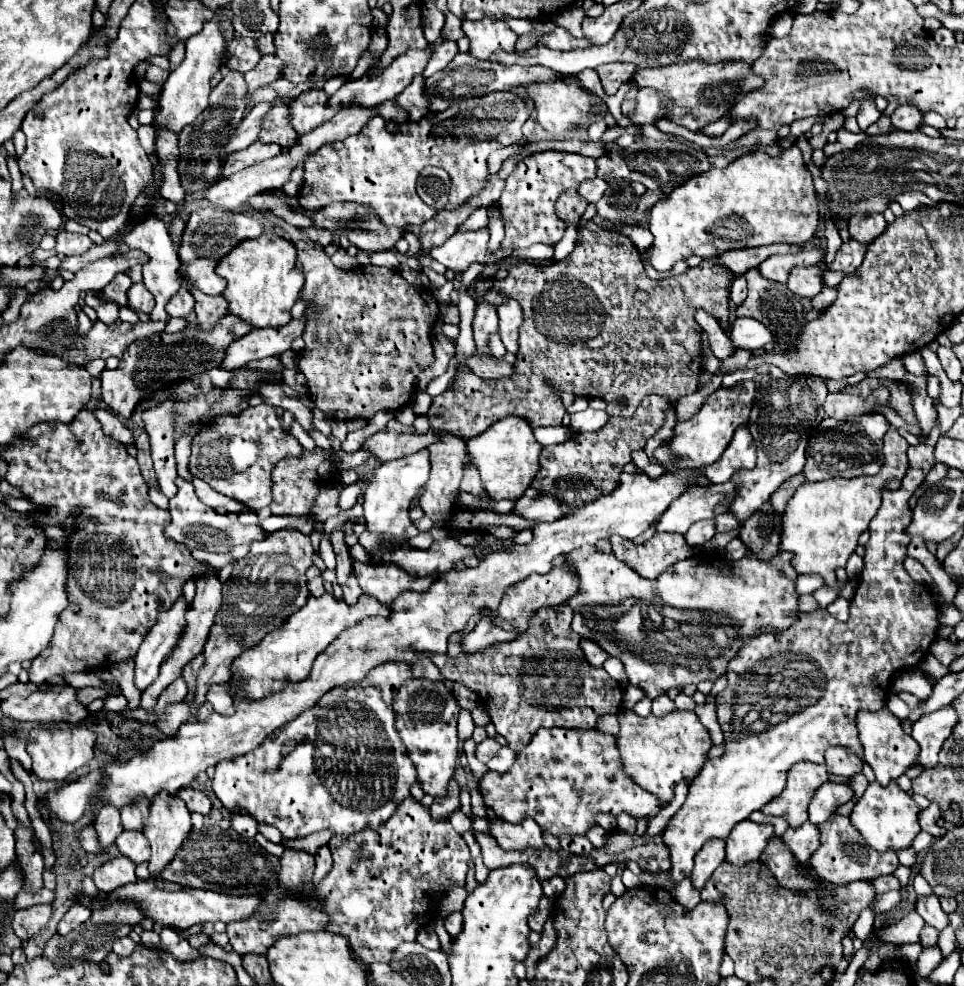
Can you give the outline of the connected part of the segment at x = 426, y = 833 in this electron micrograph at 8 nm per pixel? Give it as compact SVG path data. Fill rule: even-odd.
M407 797L405 801L401 801L401 805L397 807L397 813L393 813L393 817L389 817L389 821L385 825L379 825L377 829L363 829L361 833L355 833L353 837L337 837L333 835L333 839L329 841L329 847L333 851L333 869L331 873L317 885L317 893L321 897L321 903L323 903L323 911L329 913L331 917L331 923L329 923L329 931L331 933L341 933L345 935L351 943L353 943L353 949L365 959L367 965L371 963L389 963L389 957L393 957L395 949L399 947L399 943L403 941L415 941L417 937L417 931L427 925L431 921L431 901L435 897L435 891L437 887L441 887L441 897L457 887L457 885L465 885L465 875L467 875L467 861L469 861L469 847L467 843L463 841L463 837L451 827L449 821L433 821L431 813L427 807L423 807L419 801L415 801L413 797Z

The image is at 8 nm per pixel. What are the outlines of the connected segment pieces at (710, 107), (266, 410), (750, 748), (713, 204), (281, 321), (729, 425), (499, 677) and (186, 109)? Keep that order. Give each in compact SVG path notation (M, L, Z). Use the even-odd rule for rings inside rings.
M685 61L665 67L637 69L635 77L639 87L651 87L661 93L667 93L675 101L675 123L685 125L691 131L701 131L705 125L717 121L725 111L729 111L741 97L763 85L763 79L753 73L751 65L743 61L723 61L723 63L705 63L705 61Z
M261 403L257 407L249 407L239 417L223 417L215 425L215 429L213 427L209 431L201 429L191 445L189 471L193 477L199 477L205 483L209 483L215 491L259 511L259 509L267 507L273 499L273 493L271 493L273 465L277 465L277 461L281 461L285 457L301 457L301 453L303 453L303 447L289 431L283 429L283 425L277 419L275 409L271 405ZM235 437L239 437L241 441L251 441L259 449L253 465L249 465L245 471L237 471L233 467L233 461L237 461L237 459L233 459L231 449L233 447L235 447L235 451L237 451L237 447L241 449L241 445L235 443ZM227 449L229 449L229 453L227 453Z
M937 425L927 441L921 441L915 447L907 449L909 457L909 471L903 479L901 489L897 491L885 491L883 503L873 517L869 531L871 539L867 545L875 545L877 549L867 553L863 559L867 561L867 567L861 573L859 587L851 599L851 617L847 623L841 623L833 619L825 609L817 609L813 613L801 613L799 621L793 623L791 629L781 633L769 633L769 635L757 635L749 639L737 657L729 661L727 669L727 687L717 695L717 717L723 731L723 743L725 751L721 757L711 759L701 767L701 773L693 779L689 787L687 801L683 807L669 819L667 829L663 833L663 839L671 851L671 879L665 883L665 889L671 889L681 879L691 875L693 857L695 853L709 841L709 839L725 839L729 837L731 829L745 821L753 811L761 809L765 803L769 803L773 797L777 797L785 789L787 771L801 761L811 763L823 763L823 751L833 745L847 747L849 751L857 753L861 757L861 743L857 737L857 725L855 717L859 711L877 711L885 707L891 675L897 669L903 667L917 667L925 653L929 651L931 643L937 637L939 619L937 617L921 617L927 613L929 601L925 597L925 587L911 581L907 573L897 573L897 561L885 559L883 555L877 557L877 551L905 551L905 545L909 545L909 535L905 535L905 529L909 527L909 521L913 517L913 511L909 507L909 499L913 491L919 487L919 483L927 477L931 467L935 465L935 453L933 445L939 439L941 427ZM877 531L895 531L897 535L873 535ZM887 537L899 537L899 547L887 541Z
M791 147L777 157L767 153L749 153L727 165L725 169L709 169L691 177L687 183L675 187L667 199L659 201L649 215L649 231L655 241L649 249L649 261L657 271L669 271L677 261L687 261L691 255L703 259L715 259L729 249L759 247L773 243L803 245L807 243L819 225L819 203L813 187L813 177L803 161L799 147Z
M265 233L239 243L237 249L219 261L215 271L227 279L223 295L229 301L231 313L249 321L253 327L281 327L291 321L291 307L305 283L303 273L297 269L297 249L291 241L275 233Z
M739 381L737 385L733 385L729 389L717 389L715 393L711 393L705 399L699 413L695 413L689 421L681 421L675 425L673 441L669 445L657 447L655 459L665 463L665 461L671 461L671 453L677 453L677 455L685 457L681 461L683 469L707 467L707 465L715 463L723 455L723 451L727 449L735 429L741 425L747 425L749 413L753 407L753 397L755 397L755 383L753 381Z
M561 605L557 611L553 607L539 609L537 615L529 619L529 629L521 633L515 641L491 645L489 649L481 649L481 653L461 653L457 659L449 655L427 653L435 667L447 681L455 681L475 691L479 699L493 707L493 725L499 735L507 739L507 747L519 753L541 727L563 727L563 729L593 729L595 721L605 713L617 713L621 703L621 685L607 675L603 667L591 667L585 661L585 655L579 647L579 633L571 629L573 609L569 605Z
M217 17L207 21L201 33L187 39L185 59L181 61L181 65L175 71L171 71L169 79L165 81L165 87L161 93L161 109L155 117L157 125L163 125L175 133L181 133L181 129L185 125L193 123L209 107L209 93L211 93L209 79L221 67L219 55L221 55L223 47L225 47L225 39L217 27Z

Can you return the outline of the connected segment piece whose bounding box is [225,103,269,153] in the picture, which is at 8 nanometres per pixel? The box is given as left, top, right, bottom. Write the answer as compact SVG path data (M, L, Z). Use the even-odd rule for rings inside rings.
M265 103L255 105L255 107L247 113L247 117L243 119L243 123L235 129L235 133L233 133L233 137L229 139L225 151L231 153L231 151L239 151L239 149L249 147L249 145L257 139L257 135L259 135L259 125L261 125L261 117L263 117L267 111L269 111L269 105L265 105Z

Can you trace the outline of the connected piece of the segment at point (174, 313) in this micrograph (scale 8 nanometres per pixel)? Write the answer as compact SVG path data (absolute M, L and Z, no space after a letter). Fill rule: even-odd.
M181 287L171 299L169 299L169 305L165 305L169 317L189 317L191 311L193 311L193 305L195 305L195 299L193 295Z

